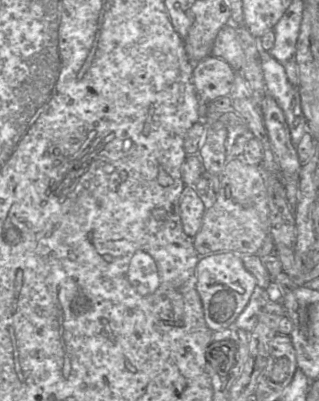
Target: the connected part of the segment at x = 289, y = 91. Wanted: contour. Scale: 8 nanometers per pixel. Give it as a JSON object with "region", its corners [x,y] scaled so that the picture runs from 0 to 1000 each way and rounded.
{"region":[[[815,95],[806,100],[818,165],[834,214],[834,234],[853,239],[893,287],[906,319],[934,314],[947,284],[934,219],[915,212],[897,187],[890,160],[834,127]]]}

